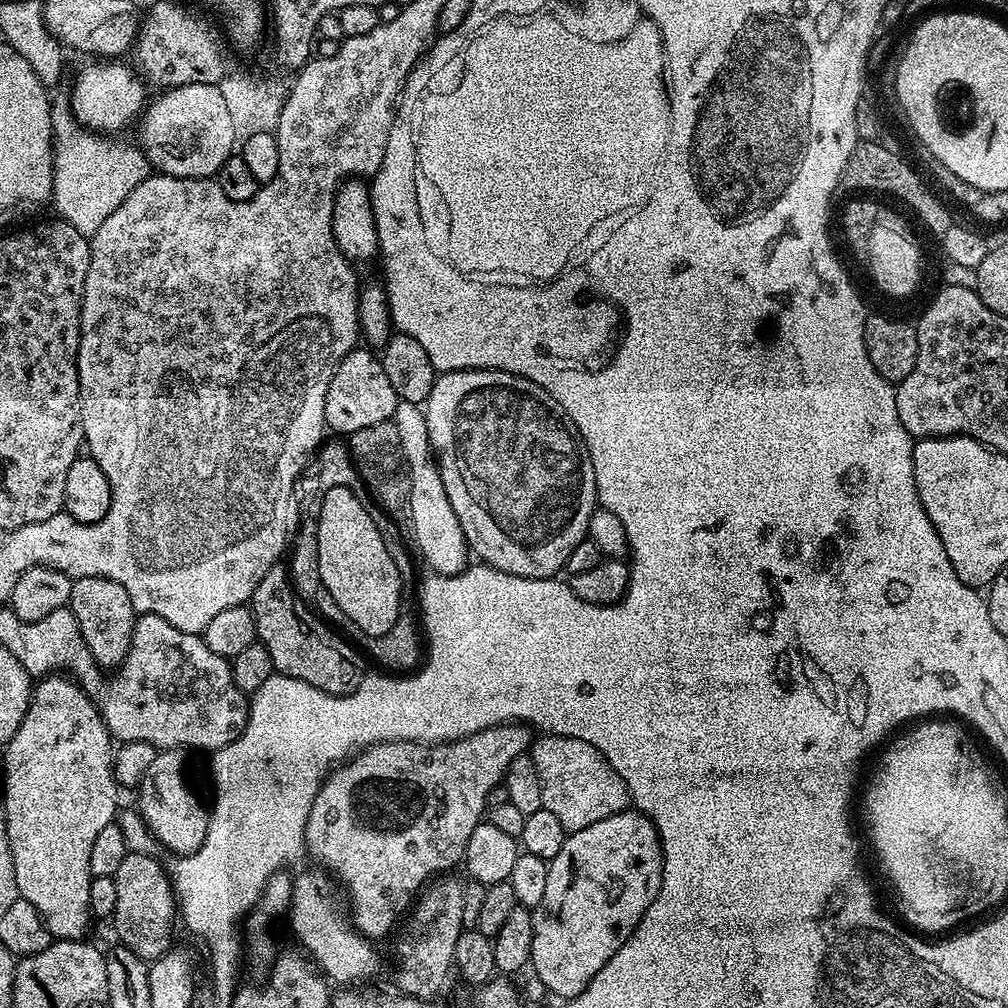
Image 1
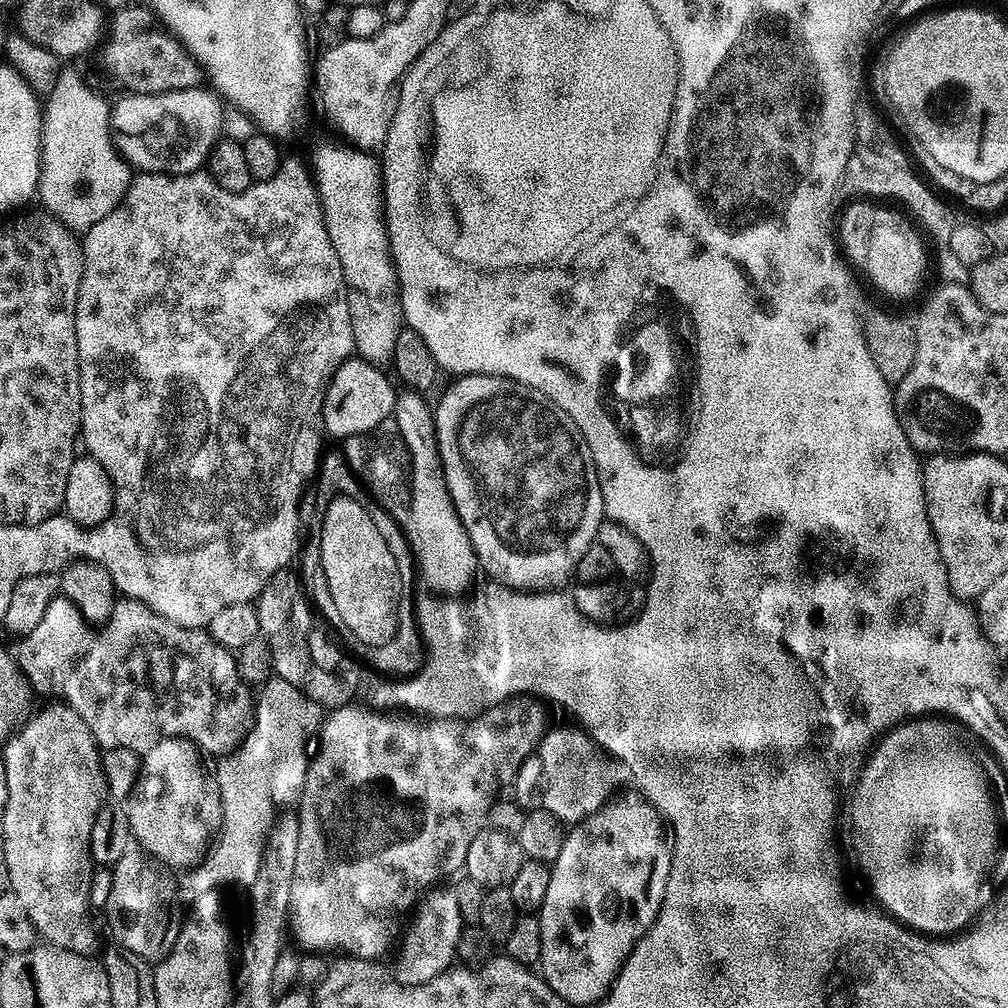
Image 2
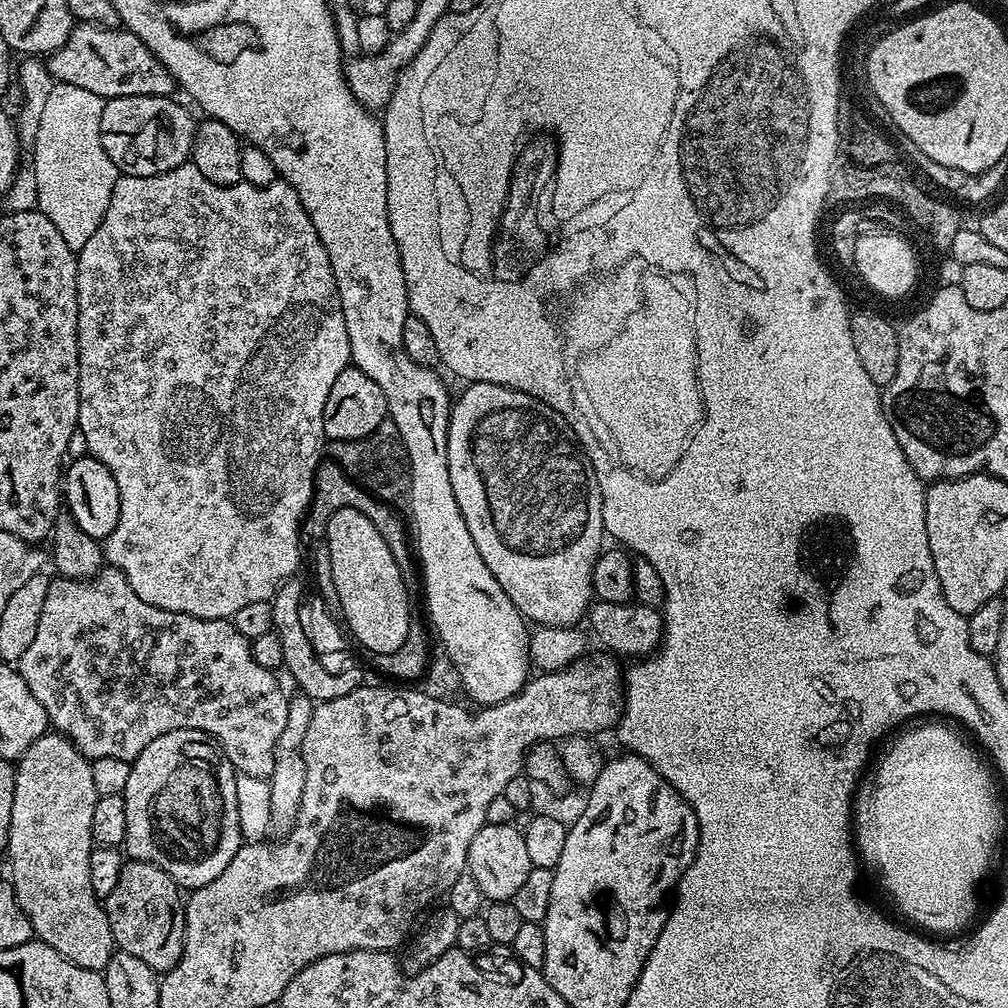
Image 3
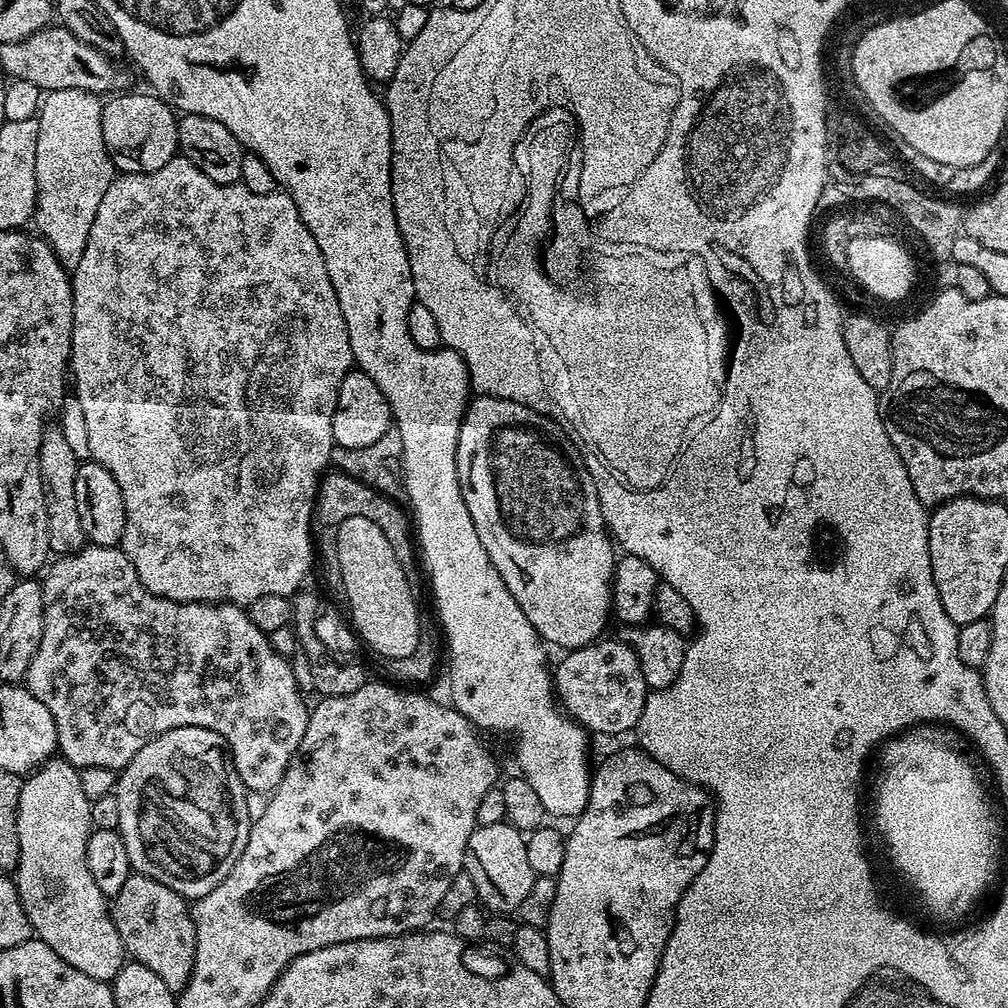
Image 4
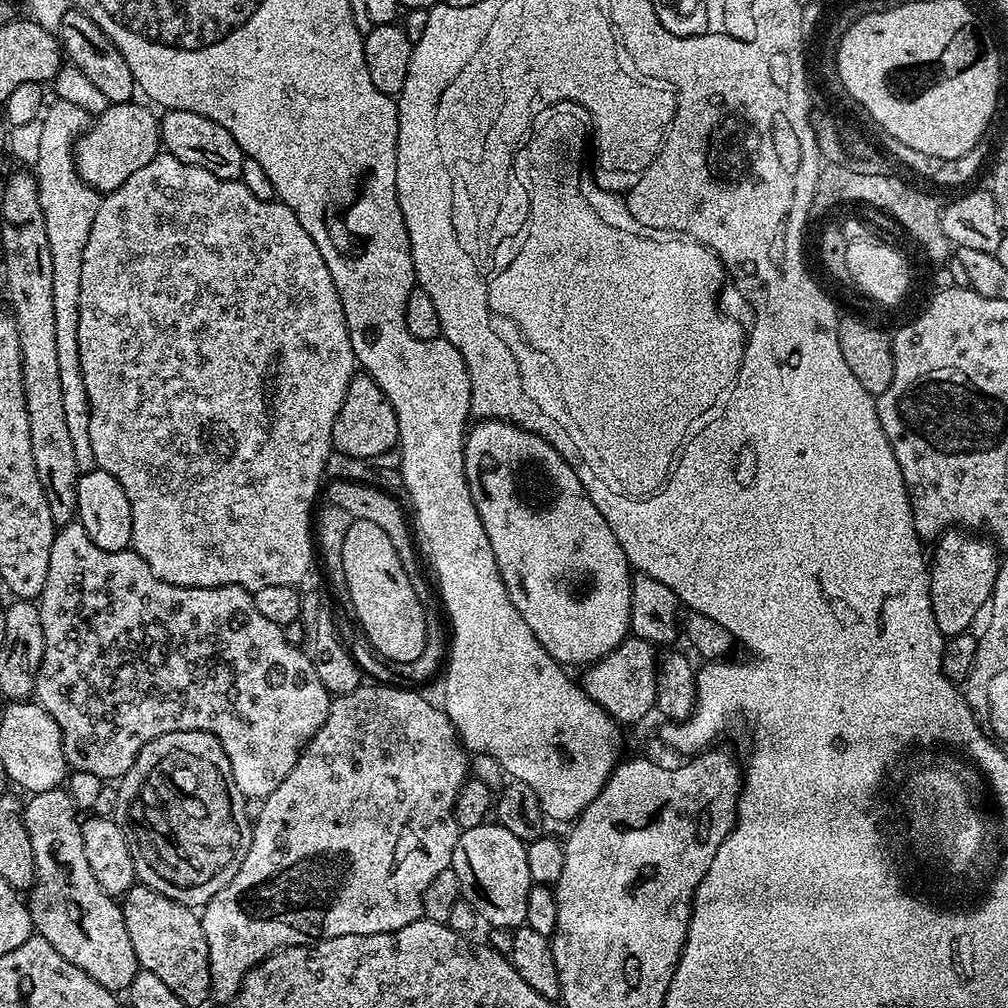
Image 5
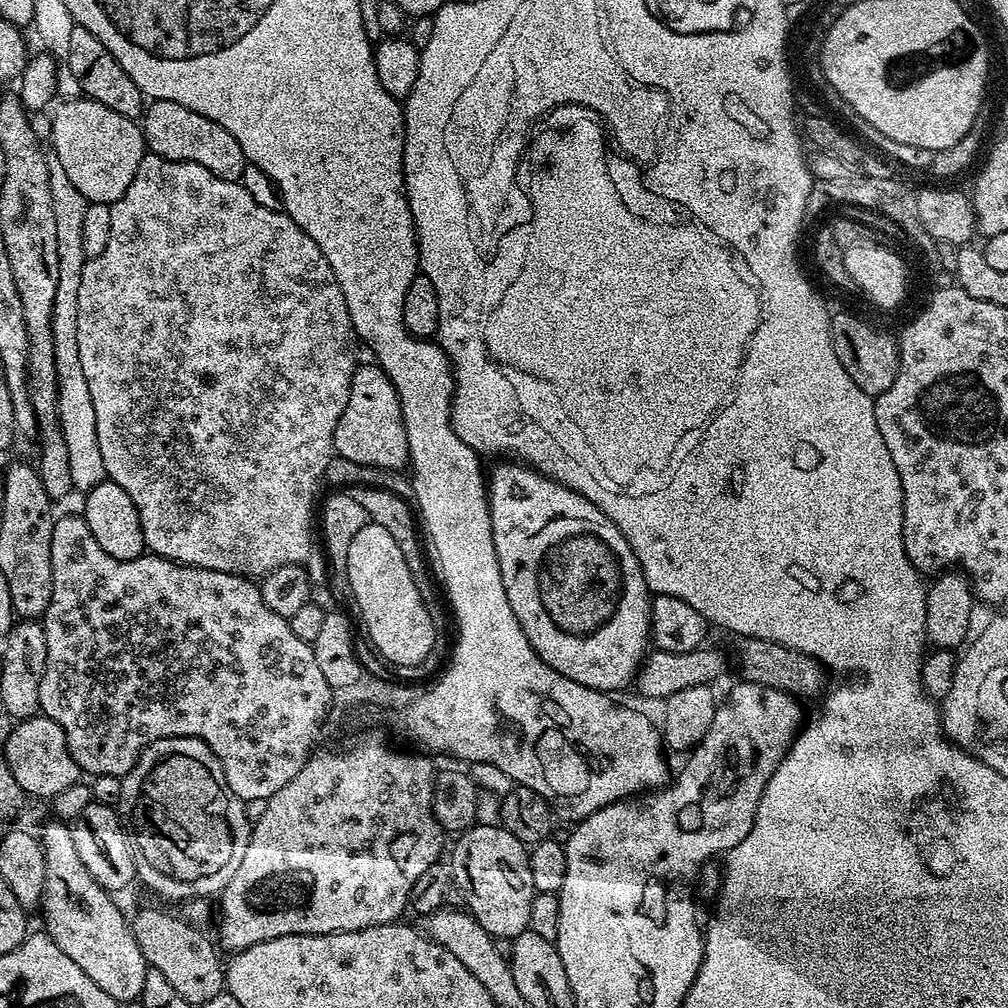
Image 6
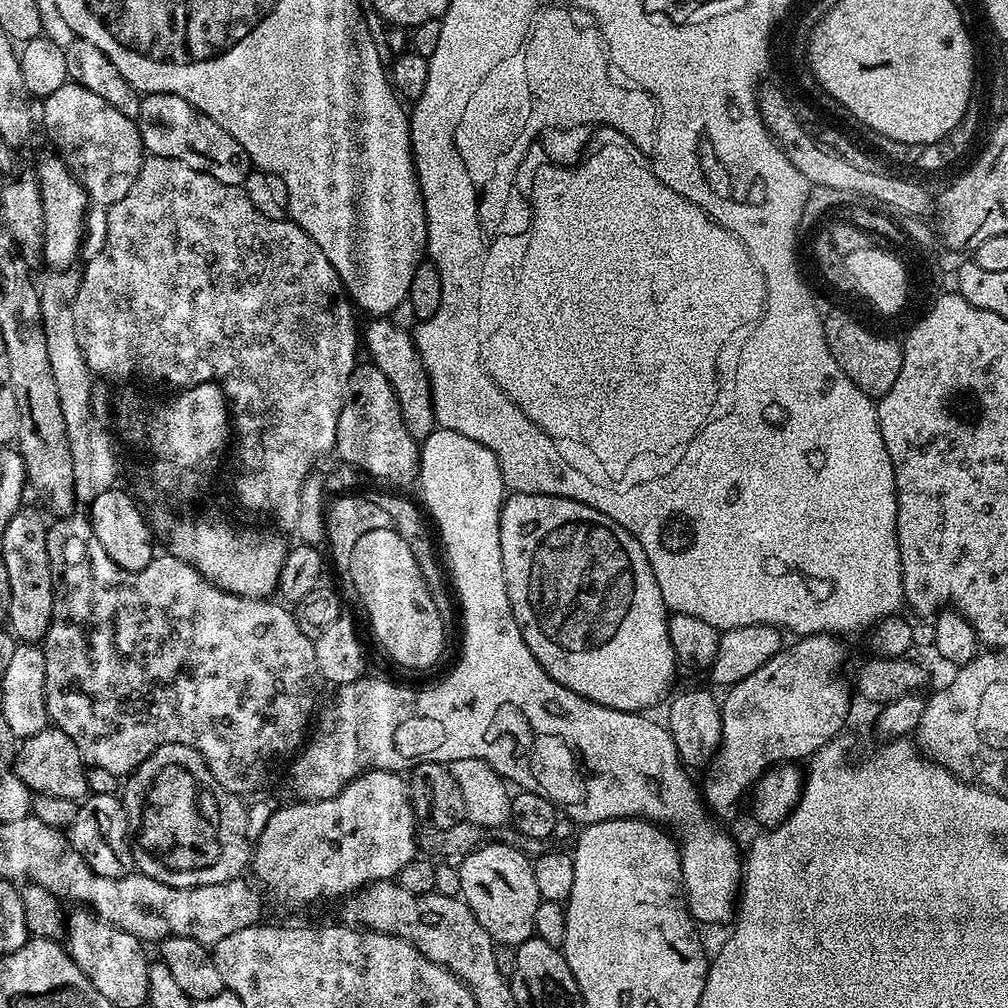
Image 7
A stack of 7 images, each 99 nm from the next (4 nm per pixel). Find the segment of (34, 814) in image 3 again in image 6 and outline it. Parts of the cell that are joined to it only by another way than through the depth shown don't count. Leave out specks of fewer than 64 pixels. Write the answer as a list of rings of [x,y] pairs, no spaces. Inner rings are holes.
[[[55,818],[49,821],[38,832],[46,860],[43,931],[58,946],[58,950],[67,954],[79,966],[82,974],[94,982],[94,986],[106,990],[110,998],[121,1002],[139,1000],[149,967],[146,958],[142,958],[142,950],[138,950],[129,917],[120,913],[119,906],[112,901],[115,899],[102,886],[98,886],[90,870],[82,866],[71,827]]]

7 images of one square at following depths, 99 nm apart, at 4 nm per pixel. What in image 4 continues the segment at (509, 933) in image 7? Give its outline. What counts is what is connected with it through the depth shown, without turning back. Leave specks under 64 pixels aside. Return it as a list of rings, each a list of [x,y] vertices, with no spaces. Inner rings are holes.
[[[503,823],[494,826],[477,826],[470,834],[470,842],[466,842],[464,851],[464,871],[470,874],[474,881],[477,901],[489,913],[492,914],[512,914],[518,906],[522,906],[522,898],[526,898],[526,893],[530,886],[534,886],[537,875],[534,870],[530,870],[530,861],[526,859],[526,836],[519,832],[513,824]]]

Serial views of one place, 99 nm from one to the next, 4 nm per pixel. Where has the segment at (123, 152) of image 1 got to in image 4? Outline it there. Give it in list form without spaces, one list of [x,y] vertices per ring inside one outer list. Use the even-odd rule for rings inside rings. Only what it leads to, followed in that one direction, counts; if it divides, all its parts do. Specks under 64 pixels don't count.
[[[54,90],[41,99],[40,111],[36,117],[38,122],[38,155],[34,170],[38,178],[38,198],[34,224],[39,235],[47,240],[48,245],[61,264],[74,270],[82,258],[82,250],[86,250],[86,242],[90,238],[90,226],[94,226],[94,214],[98,214],[98,205],[110,190],[110,182],[114,179],[114,165],[108,156],[108,148],[102,138],[102,100],[97,93],[86,90]]]

